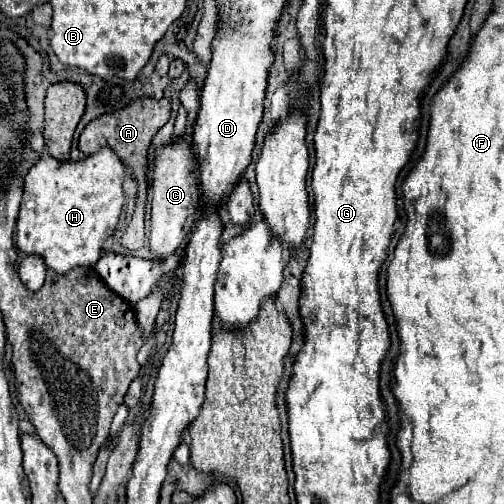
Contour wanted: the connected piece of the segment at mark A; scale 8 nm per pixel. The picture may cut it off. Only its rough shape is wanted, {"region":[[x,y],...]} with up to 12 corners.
{"region":[[169,96],[139,98],[95,118],[79,136],[89,154],[109,146],[139,182],[133,220],[121,238],[147,244],[147,150],[169,118]]}

